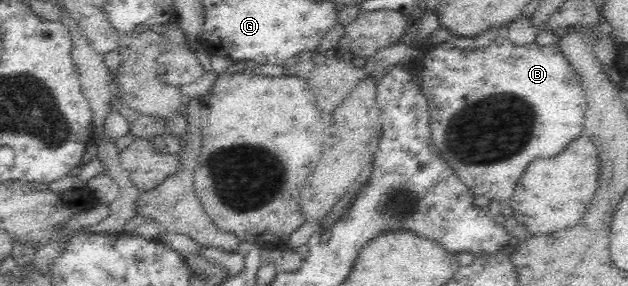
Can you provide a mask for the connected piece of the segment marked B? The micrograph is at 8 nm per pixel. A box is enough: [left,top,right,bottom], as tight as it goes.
[419,36,586,203]

